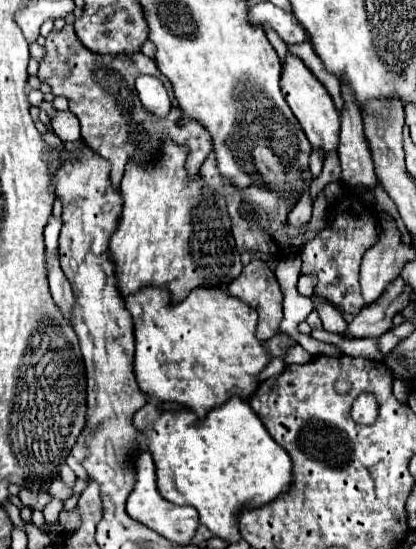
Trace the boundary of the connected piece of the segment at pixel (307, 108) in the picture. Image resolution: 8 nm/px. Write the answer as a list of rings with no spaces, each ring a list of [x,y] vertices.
[[[288,54],[286,62],[282,66],[282,80],[280,80],[280,88],[282,94],[290,106],[290,110],[294,112],[294,116],[298,118],[306,138],[312,144],[312,150],[322,150],[324,154],[338,150],[338,138],[340,138],[340,114],[334,108],[334,102],[330,98],[330,94],[326,92],[326,88],[316,80],[316,76],[302,64],[300,58]]]

